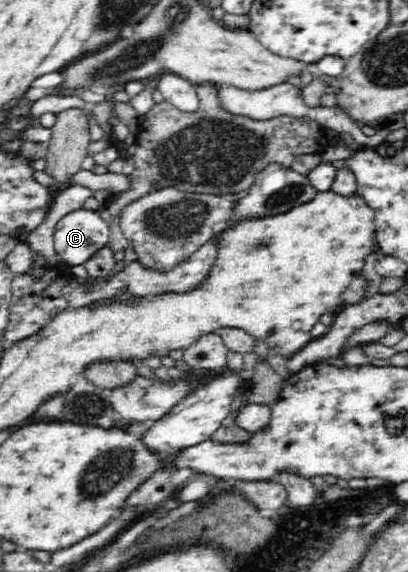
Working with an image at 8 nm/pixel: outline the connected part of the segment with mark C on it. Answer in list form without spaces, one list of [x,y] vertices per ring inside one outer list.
[[[80,208],[70,211],[68,215],[56,223],[53,231],[53,242],[55,251],[61,261],[70,266],[83,264],[88,261],[98,250],[107,246],[108,237],[110,237],[110,226],[103,219],[101,210],[92,210]]]

